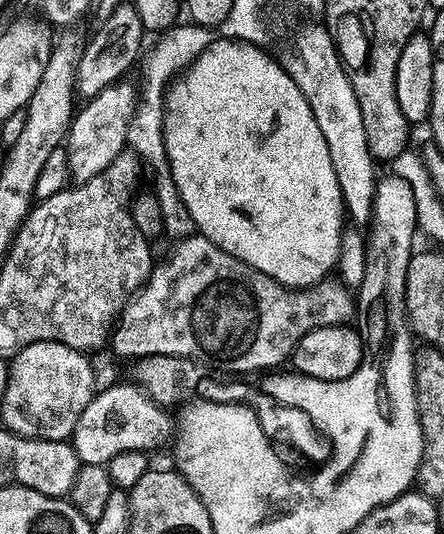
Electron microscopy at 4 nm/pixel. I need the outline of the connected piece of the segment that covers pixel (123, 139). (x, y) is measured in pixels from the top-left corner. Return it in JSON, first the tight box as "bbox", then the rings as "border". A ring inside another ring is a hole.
{"bbox":[66,86,137,184],"border":[[[113,86],[104,88],[97,96],[91,97],[84,109],[77,111],[66,137],[68,154],[68,175],[76,184],[84,184],[90,178],[102,174],[128,144],[128,121],[132,119],[137,91]],[[133,99],[133,100],[132,100]]]}

